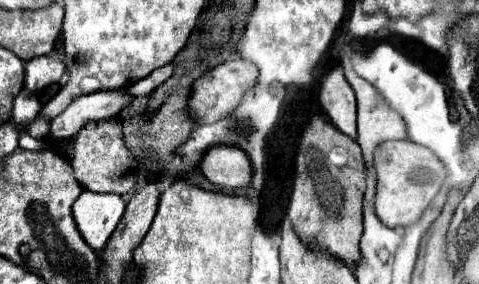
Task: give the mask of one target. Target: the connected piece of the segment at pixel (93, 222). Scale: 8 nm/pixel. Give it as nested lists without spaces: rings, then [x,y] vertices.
[[[84,190],[78,196],[78,200],[72,206],[74,222],[84,242],[94,252],[100,252],[104,248],[106,240],[120,222],[124,208],[126,202],[118,194],[96,194]]]

